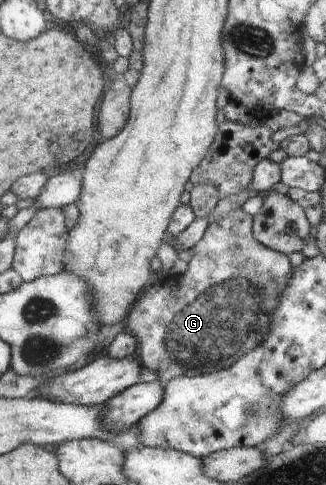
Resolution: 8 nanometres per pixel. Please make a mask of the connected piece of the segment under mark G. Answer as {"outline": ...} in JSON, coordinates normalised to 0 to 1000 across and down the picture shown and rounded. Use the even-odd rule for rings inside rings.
{"outline":[[[742,431],[690,445],[663,445],[626,489],[589,513],[567,565],[472,575],[454,602],[426,616],[393,652],[405,691],[429,705],[423,742],[460,765],[488,767],[500,796],[540,777],[592,777],[712,755],[755,726],[779,722],[822,687],[834,647],[859,627],[859,606],[893,573],[893,542],[880,526],[804,507],[776,487],[776,445]]]}

